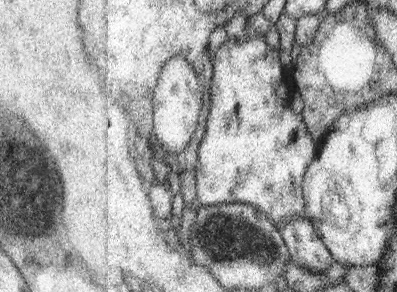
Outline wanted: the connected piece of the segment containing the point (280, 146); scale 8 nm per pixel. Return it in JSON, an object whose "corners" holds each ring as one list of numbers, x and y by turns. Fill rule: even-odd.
{"corners":[[246,27,240,34,224,43,215,52,213,59,213,78,210,80,211,86,211,108,207,117,205,136,198,148,199,158,194,170,196,171,197,181,197,201,200,207,218,206,228,203,246,203,256,207,258,211,267,215,268,219,272,219,274,224,280,225,284,221,292,221,296,217,306,217,306,197,304,196,304,181,308,169,312,166,319,154,320,145,316,143,313,135,308,129,307,122,303,118,303,114,294,111,291,108,290,87,286,83,286,71,280,60,281,51,275,50,266,43,264,35,257,33,255,29]]}

